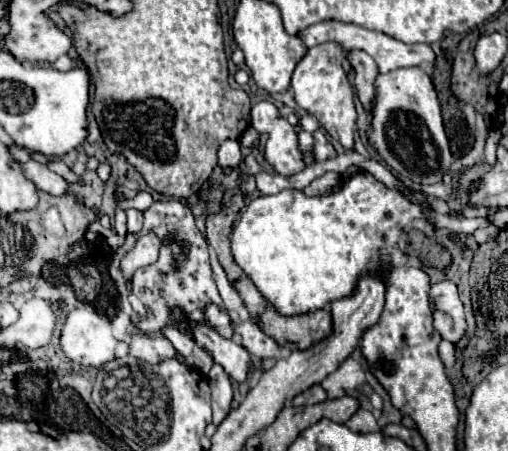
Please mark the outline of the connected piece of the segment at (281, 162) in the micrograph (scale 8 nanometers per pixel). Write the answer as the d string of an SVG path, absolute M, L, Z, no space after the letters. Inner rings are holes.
M279 118L275 128L269 132L265 160L281 176L295 176L307 168L305 154L299 148L299 138L285 118Z

